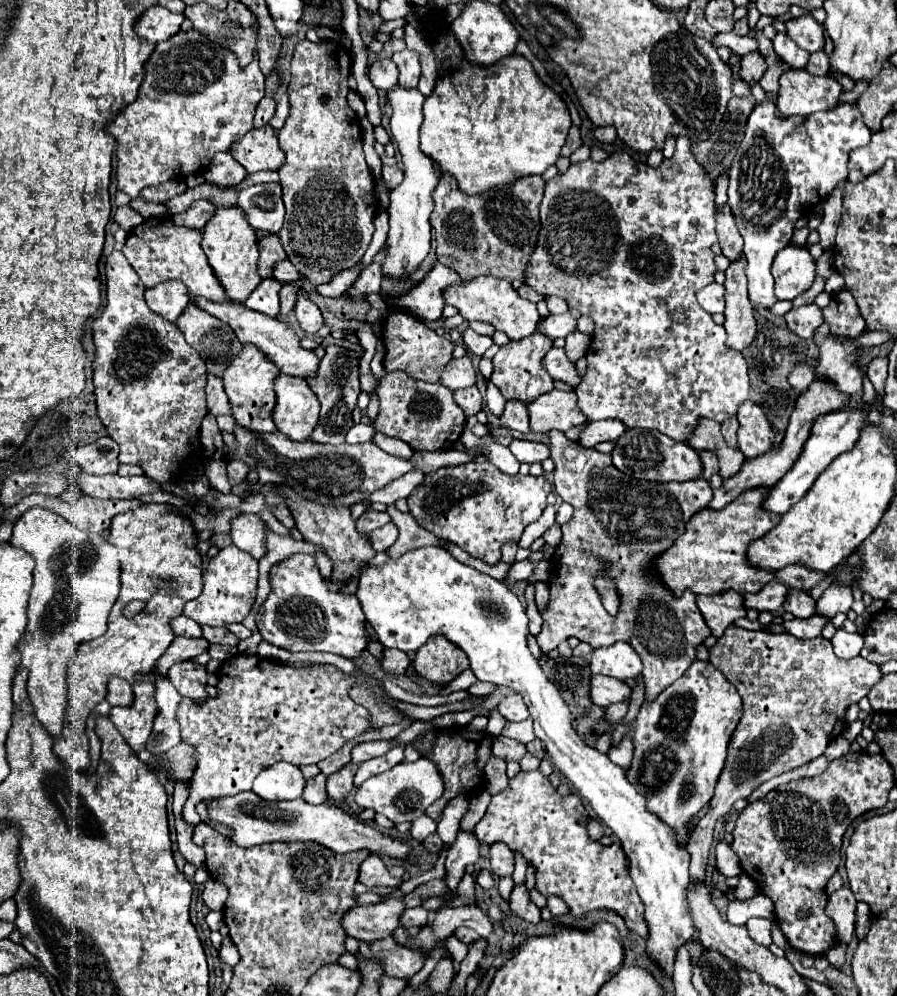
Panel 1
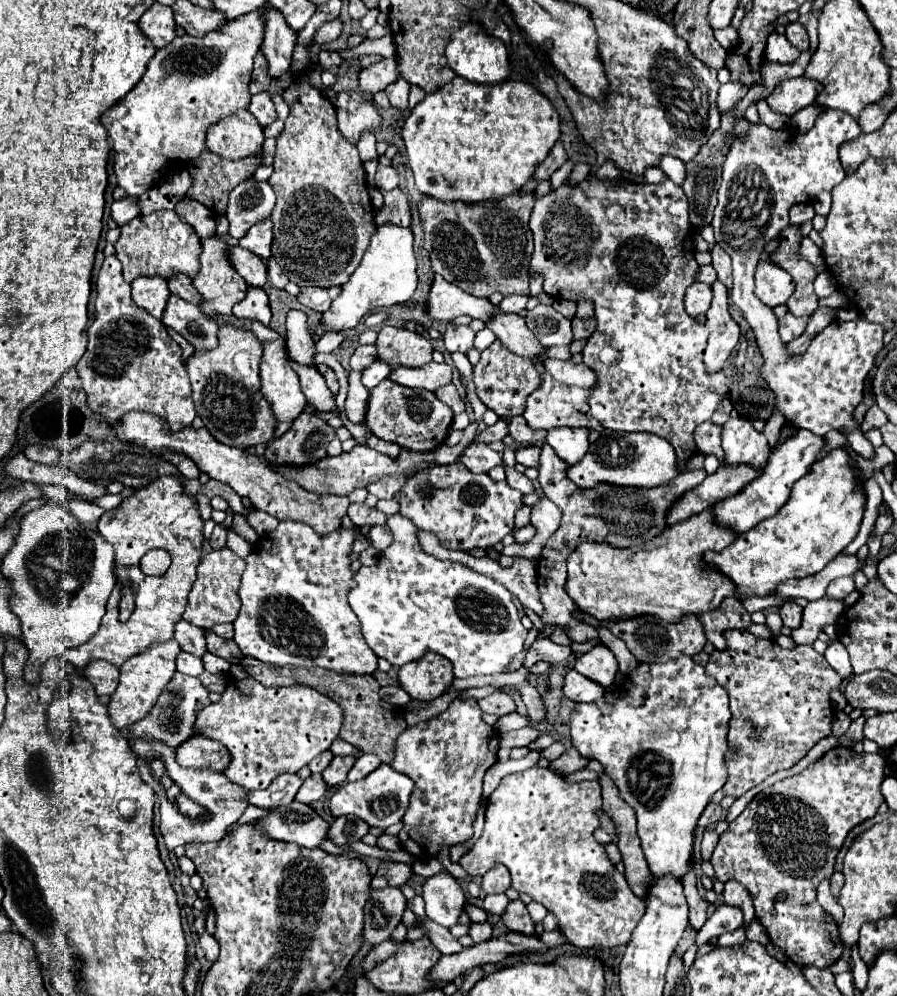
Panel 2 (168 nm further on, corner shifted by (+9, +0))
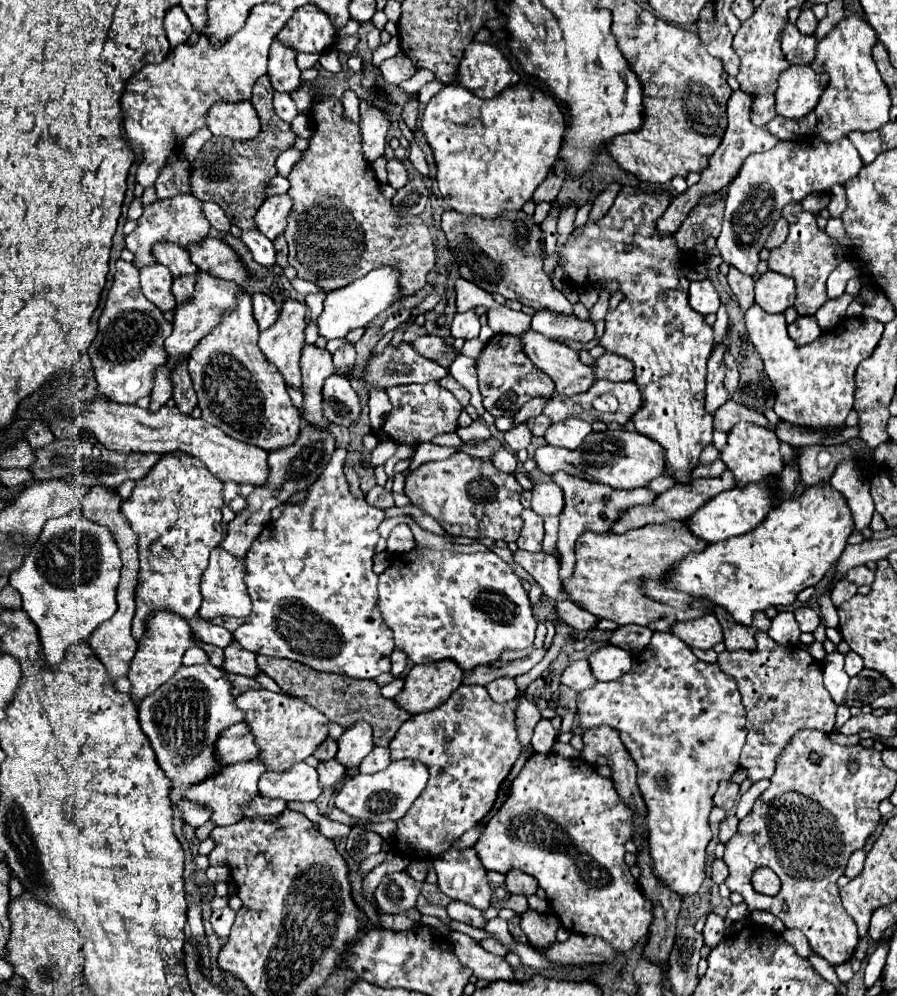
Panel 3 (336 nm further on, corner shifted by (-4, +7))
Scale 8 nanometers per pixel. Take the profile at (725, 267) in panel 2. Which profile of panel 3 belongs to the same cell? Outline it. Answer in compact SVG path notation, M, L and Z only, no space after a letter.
M730 267L730 273L728 273L726 279L728 279L730 289L736 295L742 311L746 311L752 305L752 301L754 301L754 295L752 295L752 291L754 291L754 279L750 275L744 275L744 273L736 271L736 267Z

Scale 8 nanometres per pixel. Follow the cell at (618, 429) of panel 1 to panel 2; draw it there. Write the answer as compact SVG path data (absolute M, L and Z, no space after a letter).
M553 428L553 430L547 430L545 444L549 444L563 462L575 464L587 452L587 434L589 430Z

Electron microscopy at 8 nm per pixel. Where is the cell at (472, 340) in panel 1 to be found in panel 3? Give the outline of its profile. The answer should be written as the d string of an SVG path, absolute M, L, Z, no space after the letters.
M466 311L466 313L456 313L452 325L450 325L452 337L462 337L462 339L472 339L478 337L480 333L480 319L474 311Z

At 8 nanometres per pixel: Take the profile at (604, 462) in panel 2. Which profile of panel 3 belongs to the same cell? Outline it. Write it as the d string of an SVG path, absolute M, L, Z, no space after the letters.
M614 429L614 431L604 431L604 433L592 433L584 441L584 445L576 451L552 447L552 445L542 445L536 449L534 459L546 475L552 475L556 471L566 471L576 477L586 477L594 479L598 483L606 483L614 489L636 489L636 487L646 487L652 479L660 477L666 471L666 459L664 459L664 449L660 443L648 439L646 435L640 435L638 431L628 431L628 429Z

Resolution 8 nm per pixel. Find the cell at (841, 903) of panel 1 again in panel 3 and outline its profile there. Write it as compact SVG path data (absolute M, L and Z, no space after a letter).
M856 851L856 853L850 857L848 867L846 867L846 873L844 873L848 879L854 879L854 877L862 871L862 867L864 867L864 857L866 857L864 851Z

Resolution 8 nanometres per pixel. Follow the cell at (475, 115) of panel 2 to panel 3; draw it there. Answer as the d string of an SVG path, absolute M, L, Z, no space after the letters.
M450 83L430 99L420 123L434 153L436 181L444 201L462 215L478 215L484 219L494 219L506 209L522 209L556 163L566 131L566 119L558 103L530 83L506 87L494 99L480 99L460 83Z

